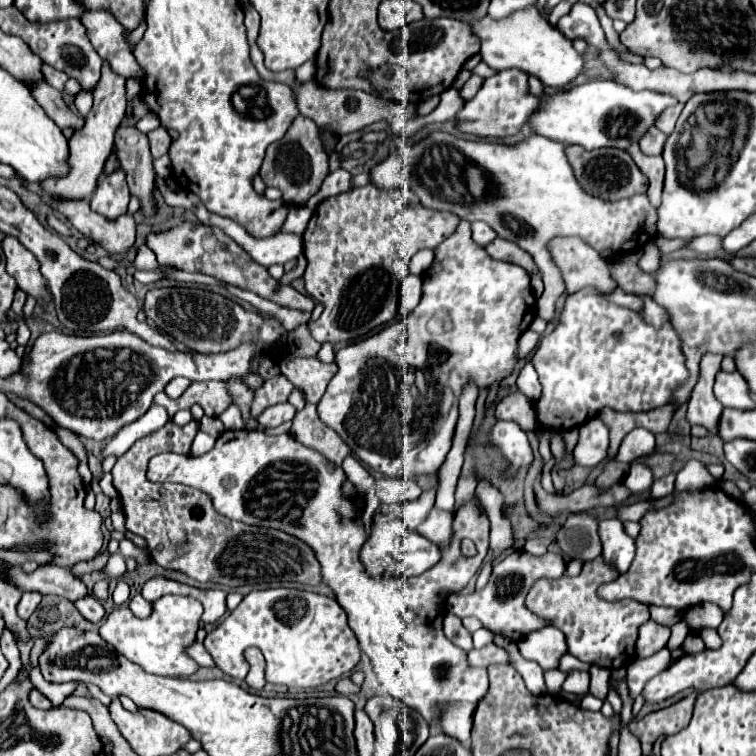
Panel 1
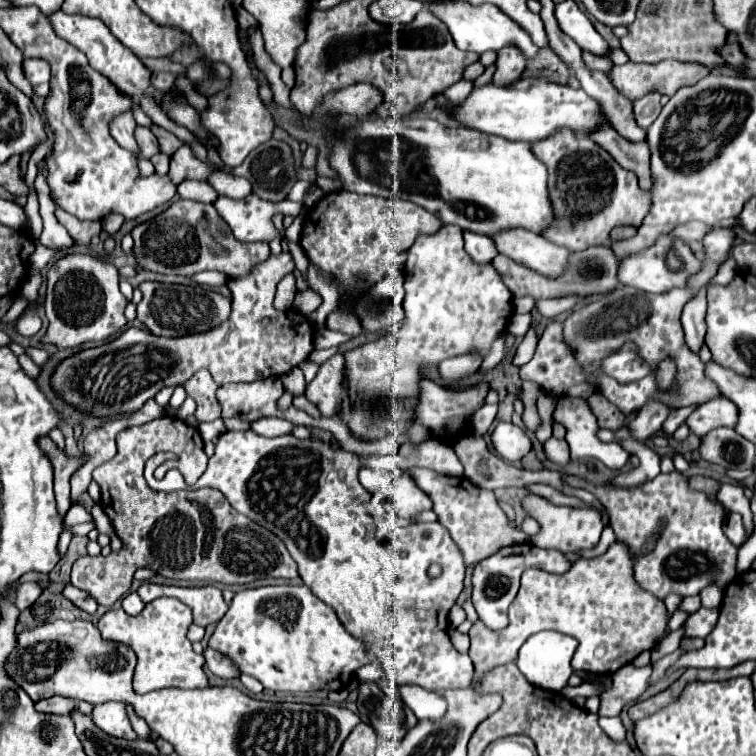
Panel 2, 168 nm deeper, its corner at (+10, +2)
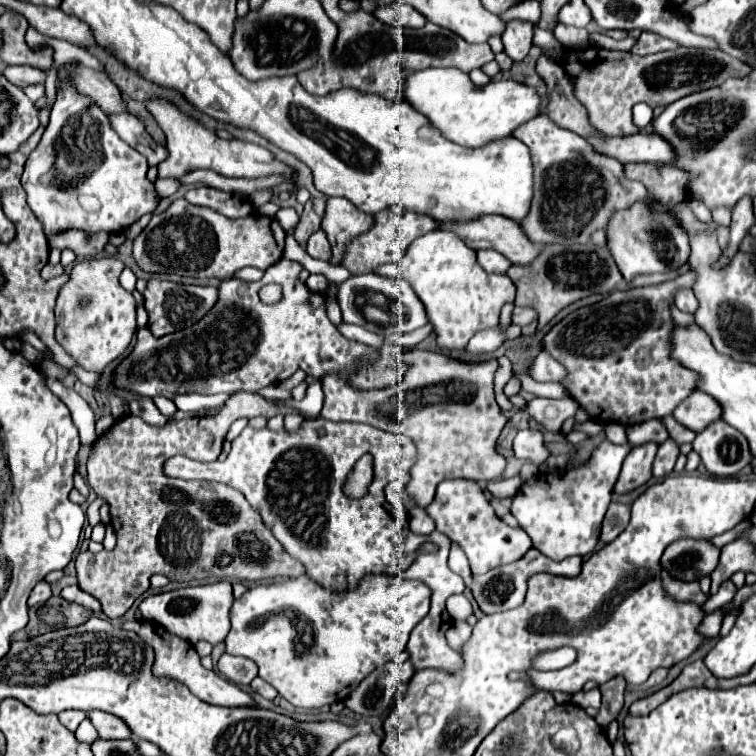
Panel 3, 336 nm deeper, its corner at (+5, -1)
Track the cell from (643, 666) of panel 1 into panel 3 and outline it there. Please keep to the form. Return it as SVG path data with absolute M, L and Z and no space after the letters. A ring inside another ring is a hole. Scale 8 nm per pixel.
M724 581L724 583L720 585L718 593L716 593L714 597L710 597L710 601L708 601L706 605L702 605L702 607L706 609L706 613L712 613L714 609L730 603L730 601L734 599L734 595L736 595L736 587L732 585L732 581Z

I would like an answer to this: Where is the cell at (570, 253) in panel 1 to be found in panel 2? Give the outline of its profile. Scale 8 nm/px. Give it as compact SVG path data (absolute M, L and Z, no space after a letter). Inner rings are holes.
M507 230L493 236L497 250L515 262L545 274L547 278L559 278L569 266L569 250L549 242L547 238L529 230Z

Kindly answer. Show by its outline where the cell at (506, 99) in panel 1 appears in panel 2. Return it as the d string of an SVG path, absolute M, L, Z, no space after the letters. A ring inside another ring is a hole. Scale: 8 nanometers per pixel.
M507 46L499 52L495 66L497 66L497 70L493 74L491 84L507 86L521 78L523 70L525 70L525 58L523 58L521 50L517 50L515 46Z

